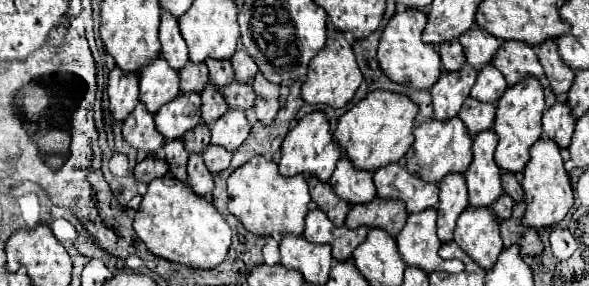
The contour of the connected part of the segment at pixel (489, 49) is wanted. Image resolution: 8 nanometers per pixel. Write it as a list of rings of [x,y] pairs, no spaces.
[[[474,24],[474,28],[470,28],[470,32],[462,34],[458,40],[464,46],[466,62],[470,66],[474,66],[476,70],[480,70],[482,66],[490,64],[492,58],[494,58],[494,54],[496,54],[496,50],[502,44],[500,38],[492,36],[484,28],[478,28],[478,24]]]

